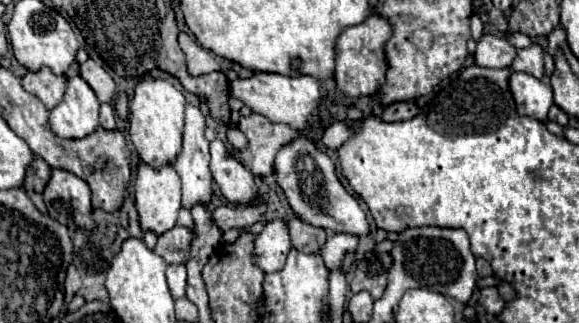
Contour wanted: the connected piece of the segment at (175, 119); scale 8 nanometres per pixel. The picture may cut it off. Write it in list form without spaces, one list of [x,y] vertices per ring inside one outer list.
[[[144,80],[136,86],[130,102],[130,138],[144,164],[162,168],[162,164],[172,164],[178,158],[178,152],[182,152],[184,110],[186,98],[170,82]]]

